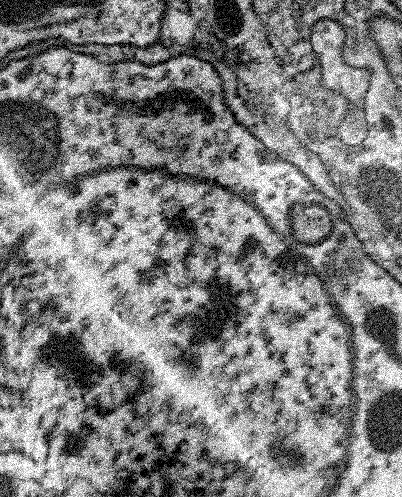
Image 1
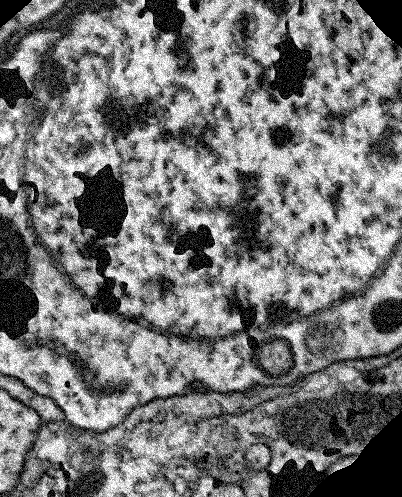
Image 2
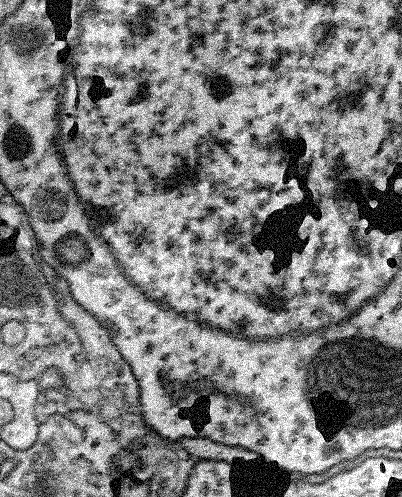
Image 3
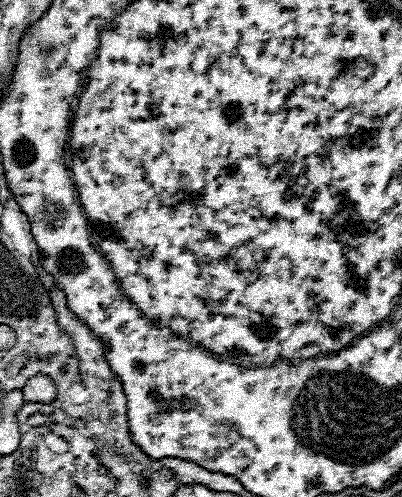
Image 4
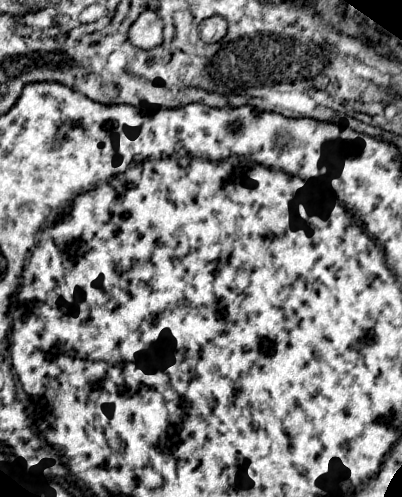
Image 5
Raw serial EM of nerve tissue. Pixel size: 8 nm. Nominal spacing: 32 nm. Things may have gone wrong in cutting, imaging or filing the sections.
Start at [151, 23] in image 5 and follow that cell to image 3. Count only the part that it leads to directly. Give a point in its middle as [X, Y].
[49, 381]

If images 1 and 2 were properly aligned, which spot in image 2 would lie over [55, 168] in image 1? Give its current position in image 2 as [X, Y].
[30, 260]

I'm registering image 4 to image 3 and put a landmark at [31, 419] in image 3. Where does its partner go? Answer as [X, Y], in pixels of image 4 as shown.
[15, 426]

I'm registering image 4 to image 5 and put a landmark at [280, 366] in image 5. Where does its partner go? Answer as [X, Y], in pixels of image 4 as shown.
[240, 89]

